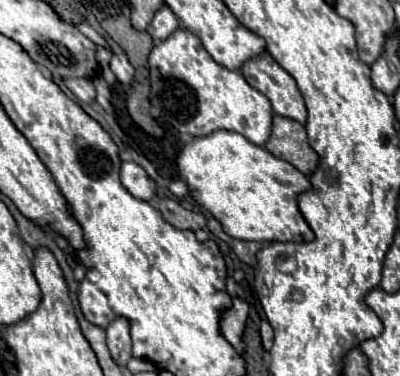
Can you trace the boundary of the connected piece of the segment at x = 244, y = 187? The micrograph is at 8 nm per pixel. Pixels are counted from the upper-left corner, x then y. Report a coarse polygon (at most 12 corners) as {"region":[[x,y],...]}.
{"region":[[218,129],[176,157],[234,239],[314,239],[308,177]]}

